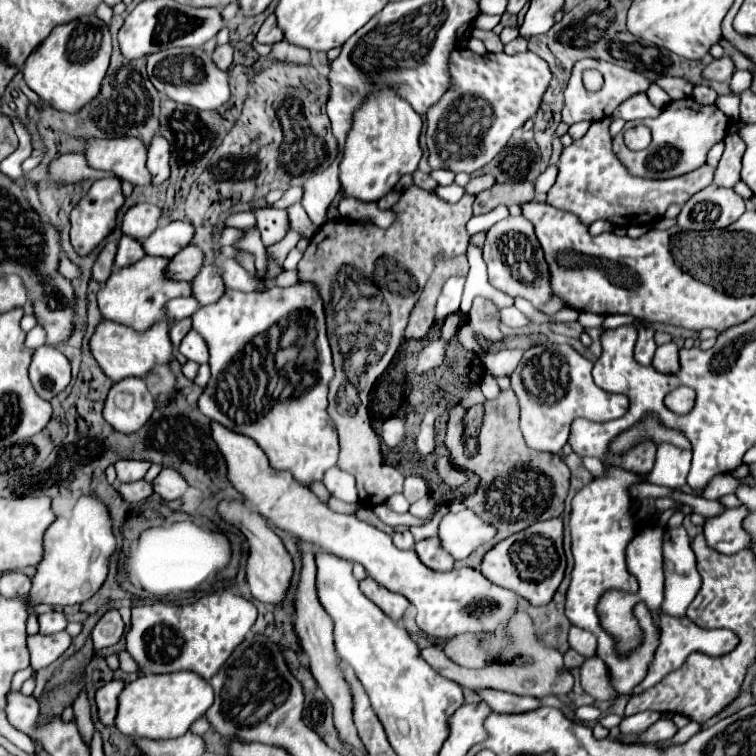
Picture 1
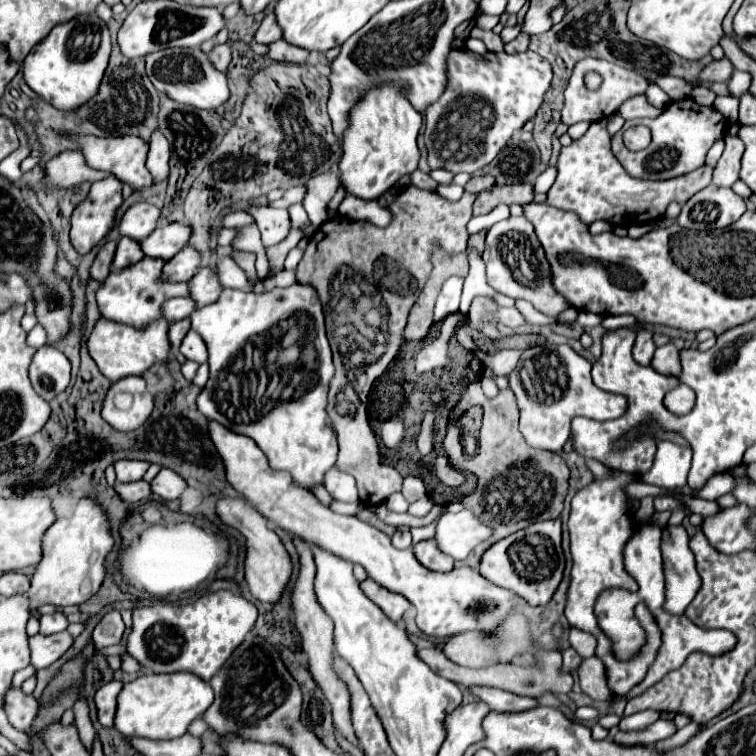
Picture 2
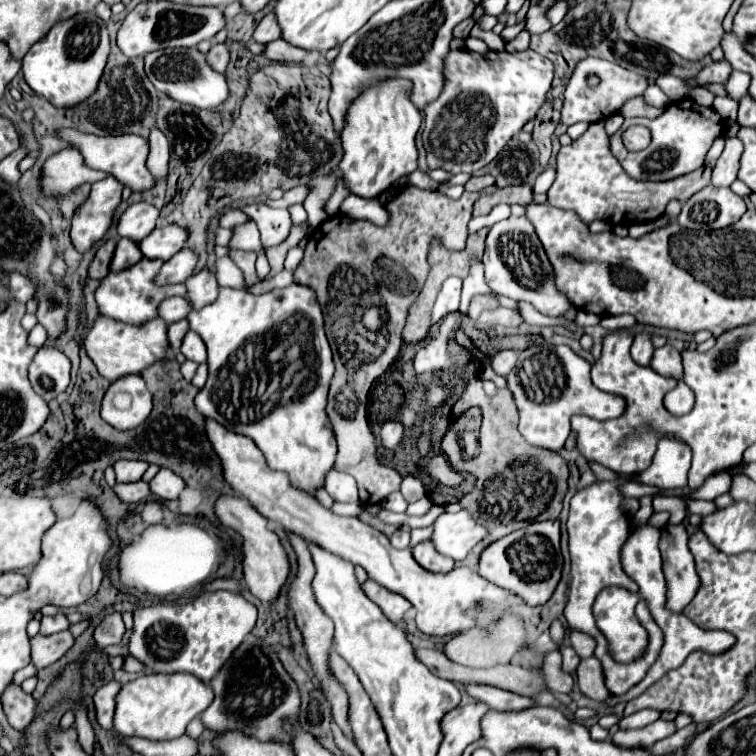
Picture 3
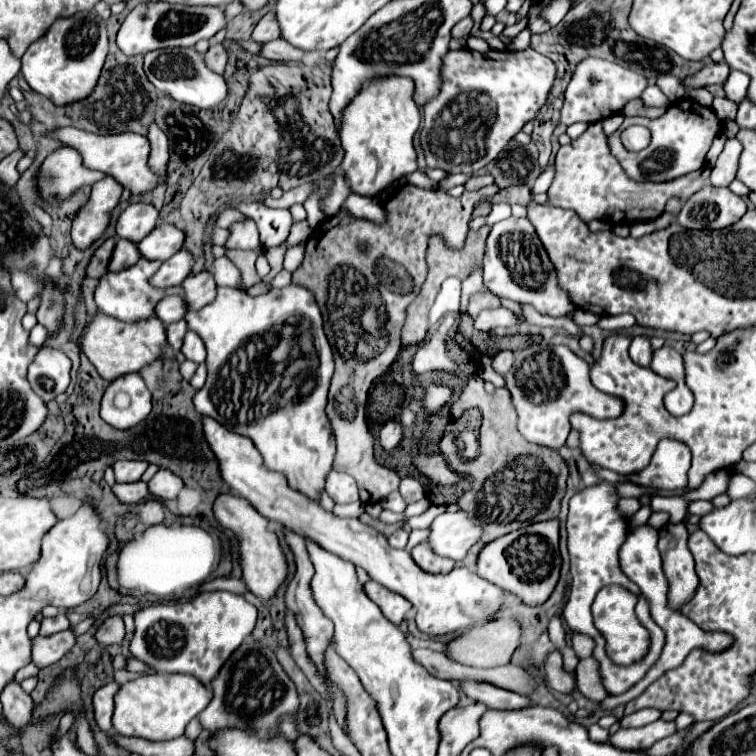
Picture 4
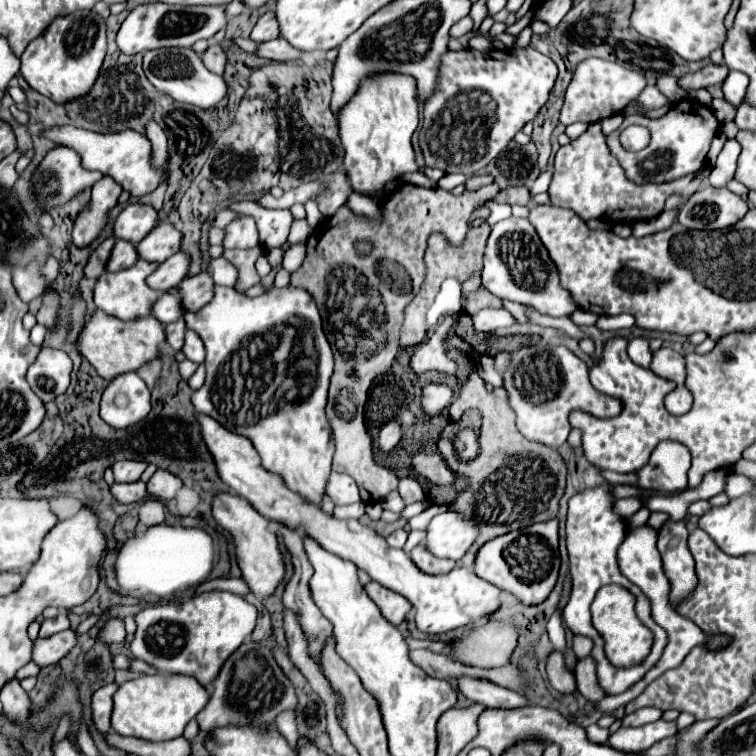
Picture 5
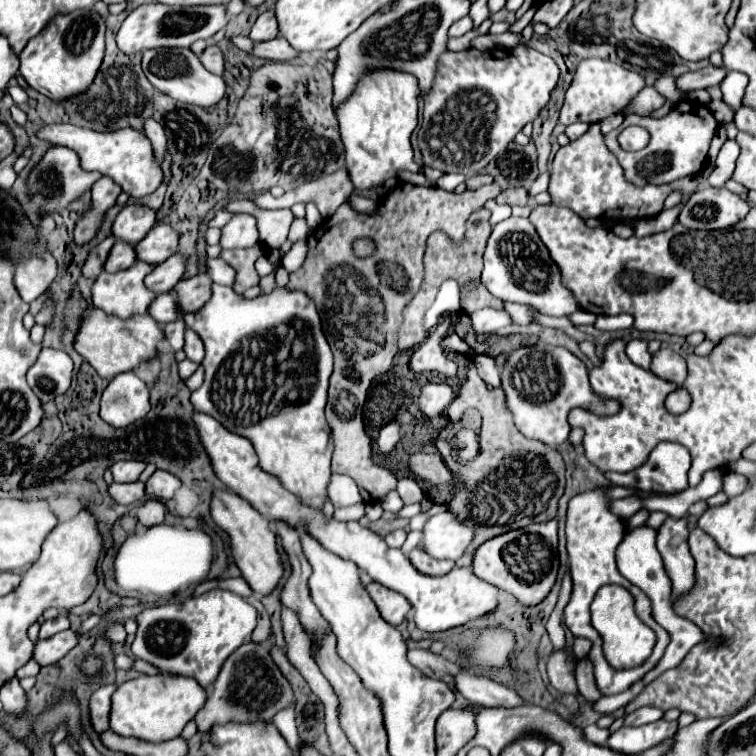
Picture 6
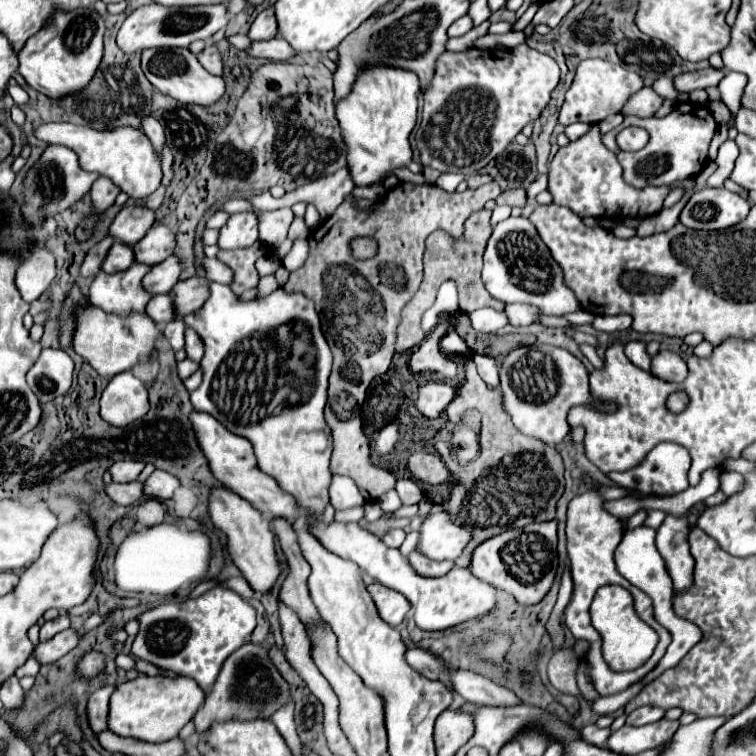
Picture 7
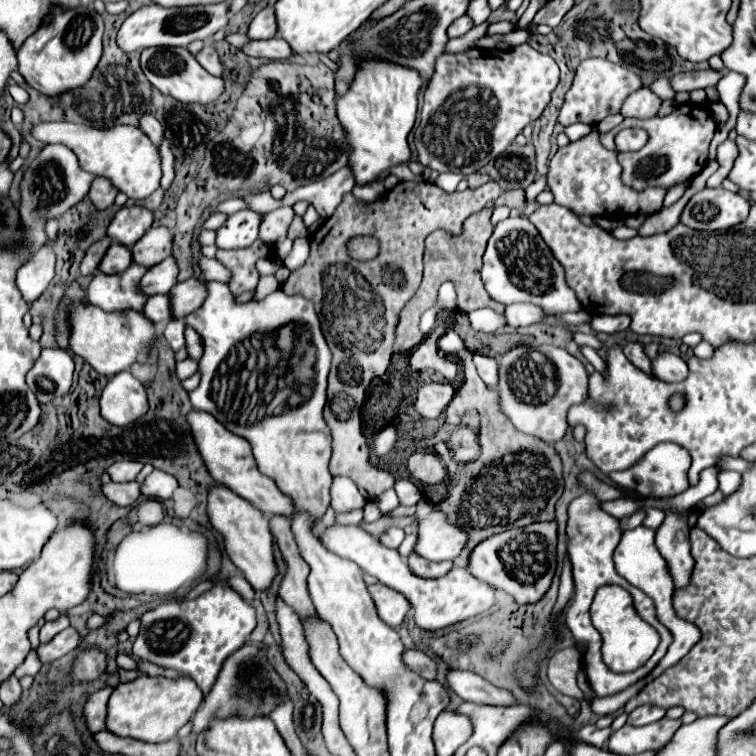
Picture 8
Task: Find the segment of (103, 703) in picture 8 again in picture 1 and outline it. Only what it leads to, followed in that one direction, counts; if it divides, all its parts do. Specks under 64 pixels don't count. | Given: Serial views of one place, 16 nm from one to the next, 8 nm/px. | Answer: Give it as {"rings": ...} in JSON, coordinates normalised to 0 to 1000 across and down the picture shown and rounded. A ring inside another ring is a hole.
{"rings":[[[146,899],[143,905],[138,905],[130,915],[127,915],[127,931],[130,931],[130,944],[132,952],[140,960],[148,960],[153,952],[153,942],[156,942],[156,921],[164,913],[167,902],[164,899]]]}

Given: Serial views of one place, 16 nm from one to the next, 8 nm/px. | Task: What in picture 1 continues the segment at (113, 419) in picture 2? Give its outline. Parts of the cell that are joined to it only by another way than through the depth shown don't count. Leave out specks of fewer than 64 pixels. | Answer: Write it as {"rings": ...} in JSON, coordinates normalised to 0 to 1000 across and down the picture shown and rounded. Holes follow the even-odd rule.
{"rings":[[[159,503],[143,519],[138,553],[151,569],[172,574],[198,556],[204,540],[204,524],[196,519],[190,503]]]}

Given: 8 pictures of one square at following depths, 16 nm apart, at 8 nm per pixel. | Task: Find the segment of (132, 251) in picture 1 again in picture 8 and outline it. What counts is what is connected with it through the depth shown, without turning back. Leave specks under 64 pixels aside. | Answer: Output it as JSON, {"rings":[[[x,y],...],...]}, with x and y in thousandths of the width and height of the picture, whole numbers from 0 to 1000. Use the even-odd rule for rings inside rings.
{"rings":[[[148,320],[132,349],[132,357],[140,362],[151,362],[151,360],[164,360],[164,354],[169,354],[172,349],[175,349],[175,331],[164,323]]]}

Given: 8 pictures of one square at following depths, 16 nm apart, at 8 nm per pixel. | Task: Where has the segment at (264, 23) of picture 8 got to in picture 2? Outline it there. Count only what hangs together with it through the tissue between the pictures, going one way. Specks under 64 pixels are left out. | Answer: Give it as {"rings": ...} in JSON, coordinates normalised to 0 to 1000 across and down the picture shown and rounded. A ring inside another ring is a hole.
{"rings":[[[354,19],[349,24],[349,29],[344,32],[336,53],[344,56],[344,58],[360,58],[365,53],[373,53],[373,42],[370,42],[370,37],[365,32],[365,21],[362,19]]]}

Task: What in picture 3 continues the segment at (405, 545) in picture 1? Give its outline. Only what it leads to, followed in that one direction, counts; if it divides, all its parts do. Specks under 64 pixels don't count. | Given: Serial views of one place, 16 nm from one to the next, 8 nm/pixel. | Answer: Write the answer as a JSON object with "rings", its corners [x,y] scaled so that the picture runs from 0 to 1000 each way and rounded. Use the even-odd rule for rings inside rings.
{"rings":[[[524,701],[516,709],[516,717],[519,717],[521,725],[540,725],[540,720],[542,720],[542,704],[540,701]]]}

